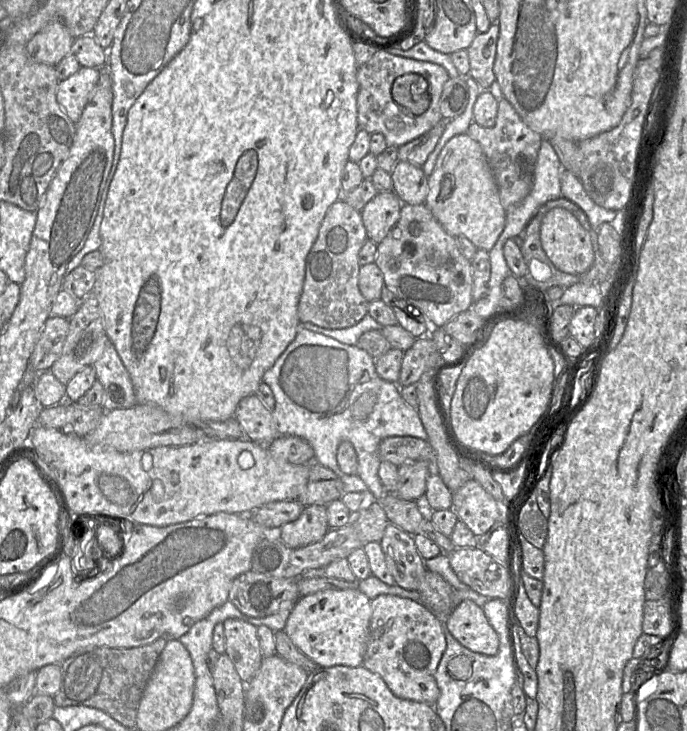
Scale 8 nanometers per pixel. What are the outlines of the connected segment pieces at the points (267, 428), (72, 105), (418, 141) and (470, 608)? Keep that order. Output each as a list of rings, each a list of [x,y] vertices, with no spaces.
[[[256,394],[240,400],[234,417],[242,426],[246,439],[268,444],[279,436],[272,412]]]
[[[80,67],[78,72],[59,82],[56,97],[70,120],[76,124],[90,101],[99,80],[99,70]]]
[[[442,119],[427,133],[400,146],[398,148],[398,160],[422,167],[441,138],[446,123],[447,120]]]
[[[463,600],[447,617],[447,628],[454,638],[469,650],[488,656],[499,651],[499,636],[489,623],[483,607]]]

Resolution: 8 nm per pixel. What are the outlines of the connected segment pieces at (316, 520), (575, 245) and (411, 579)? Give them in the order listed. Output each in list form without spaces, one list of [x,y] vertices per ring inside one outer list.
[[[306,506],[296,520],[278,530],[279,538],[290,548],[302,548],[320,541],[330,529],[326,506]]]
[[[553,208],[544,215],[540,226],[540,240],[547,257],[561,272],[581,275],[594,263],[595,255],[589,232],[571,212],[564,208]]]
[[[389,523],[380,541],[387,568],[396,584],[407,590],[418,590],[424,580],[426,567],[414,537]]]

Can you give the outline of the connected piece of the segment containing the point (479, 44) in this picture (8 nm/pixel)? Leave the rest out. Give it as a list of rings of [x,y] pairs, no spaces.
[[[497,23],[490,25],[485,33],[477,33],[471,45],[467,49],[470,71],[482,90],[487,90],[495,81],[494,61],[497,52],[499,26]]]

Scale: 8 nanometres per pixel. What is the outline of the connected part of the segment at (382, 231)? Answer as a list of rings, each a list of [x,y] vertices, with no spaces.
[[[393,191],[378,192],[360,211],[368,239],[380,243],[400,218],[402,202]]]

